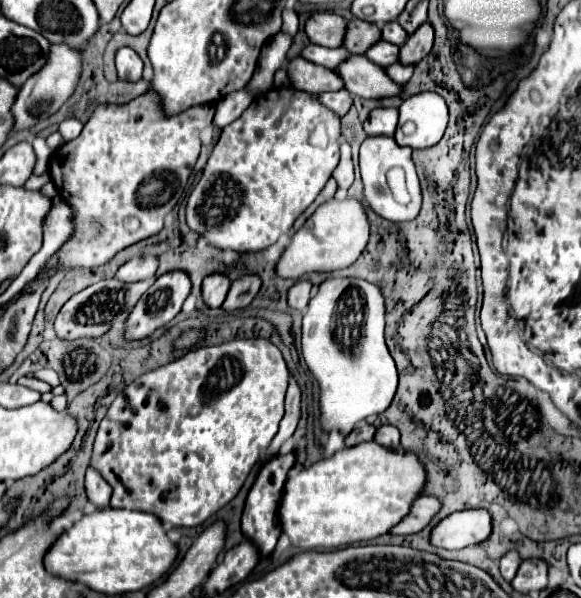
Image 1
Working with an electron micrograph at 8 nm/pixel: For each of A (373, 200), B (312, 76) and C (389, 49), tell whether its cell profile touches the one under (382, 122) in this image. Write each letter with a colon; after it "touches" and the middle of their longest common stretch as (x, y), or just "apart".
A: touches (380, 134)
B: apart
C: apart

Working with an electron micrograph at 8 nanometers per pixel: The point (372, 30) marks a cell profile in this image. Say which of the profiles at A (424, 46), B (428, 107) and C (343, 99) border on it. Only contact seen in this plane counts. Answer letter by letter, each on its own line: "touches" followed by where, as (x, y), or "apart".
A: apart
B: apart
C: apart

